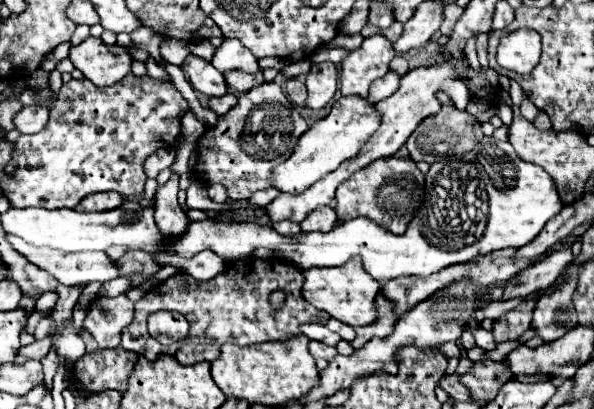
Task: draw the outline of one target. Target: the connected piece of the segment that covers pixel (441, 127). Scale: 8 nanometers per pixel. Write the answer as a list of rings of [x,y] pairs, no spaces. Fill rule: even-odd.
[[[437,92],[436,97],[441,102],[441,111],[425,118],[410,136],[409,142],[405,144],[407,150],[409,150],[409,158],[415,160],[415,162],[429,162],[431,164],[431,162],[441,160],[441,158],[445,158],[447,155],[468,153],[484,137],[482,124],[481,128],[479,128],[481,132],[477,128],[473,130],[473,126],[469,124],[471,114],[451,106],[451,98],[445,92]],[[465,124],[467,124],[467,128],[465,128]]]

